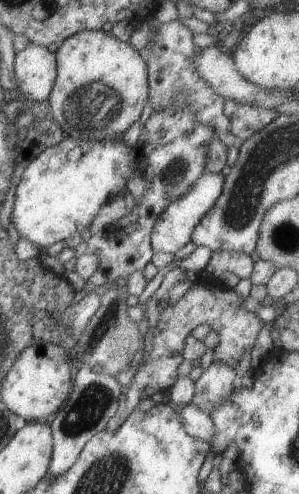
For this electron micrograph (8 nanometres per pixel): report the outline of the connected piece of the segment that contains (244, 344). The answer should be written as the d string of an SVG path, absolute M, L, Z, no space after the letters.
M192 281L191 288L186 290L175 305L166 305L164 311L160 313L154 335L152 335L152 349L150 349L150 353L143 354L143 358L131 378L130 385L121 387L120 397L117 399L118 409L108 420L105 430L116 431L122 422L126 421L126 417L130 415L138 401L150 397L153 393L169 391L170 386L176 381L177 367L183 360L184 339L191 335L192 329L197 325L206 324L220 335L220 353L228 353L228 361L224 361L224 365L230 365L232 369L236 369L240 357L252 349L256 337L264 325L254 312L246 311L241 307L244 299L246 297L236 294L233 288L221 285L210 288L201 287L196 281Z

